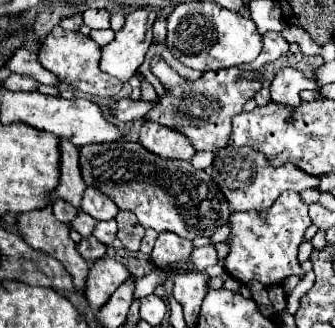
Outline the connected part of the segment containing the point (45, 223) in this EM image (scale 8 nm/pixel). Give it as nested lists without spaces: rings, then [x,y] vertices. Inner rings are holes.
[[[47,205],[47,209],[21,213],[17,225],[19,225],[21,237],[33,249],[39,249],[41,253],[47,253],[63,263],[77,291],[85,289],[89,265],[75,249],[75,243],[69,237],[69,225],[55,219],[51,205]]]

